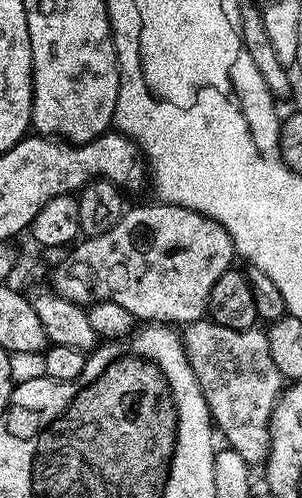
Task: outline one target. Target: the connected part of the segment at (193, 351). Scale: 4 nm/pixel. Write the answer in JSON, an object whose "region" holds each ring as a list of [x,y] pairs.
{"region":[[[210,318],[195,320],[183,329],[184,355],[188,357],[192,373],[202,386],[212,423],[224,435],[223,443],[233,448],[250,466],[267,461],[270,450],[270,422],[274,406],[286,381],[270,354],[267,331],[259,327],[230,330],[218,326]]]}

